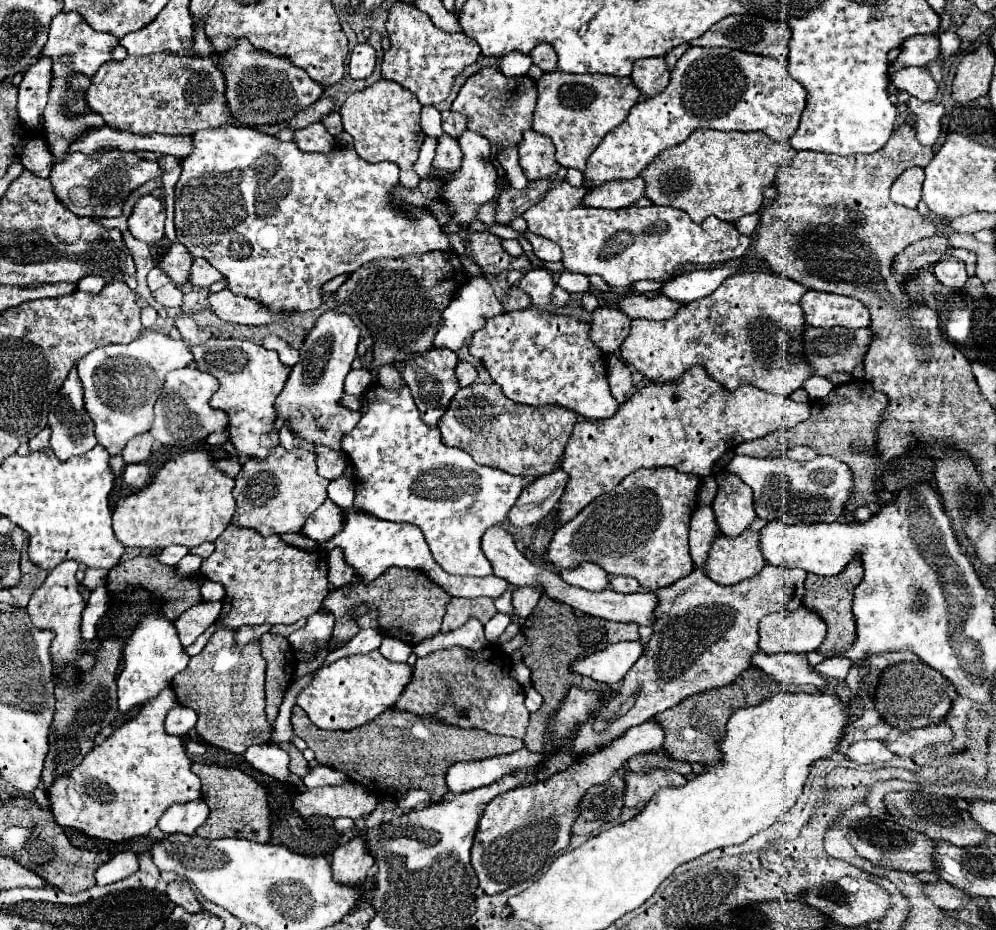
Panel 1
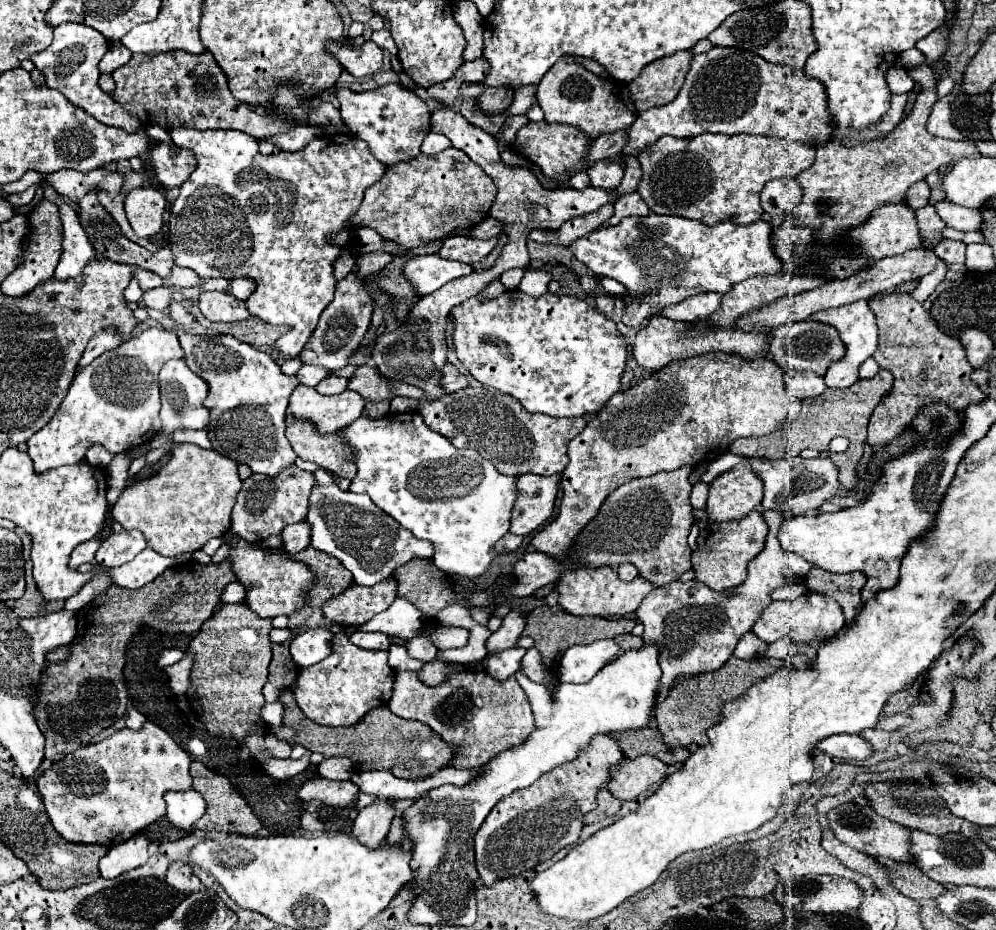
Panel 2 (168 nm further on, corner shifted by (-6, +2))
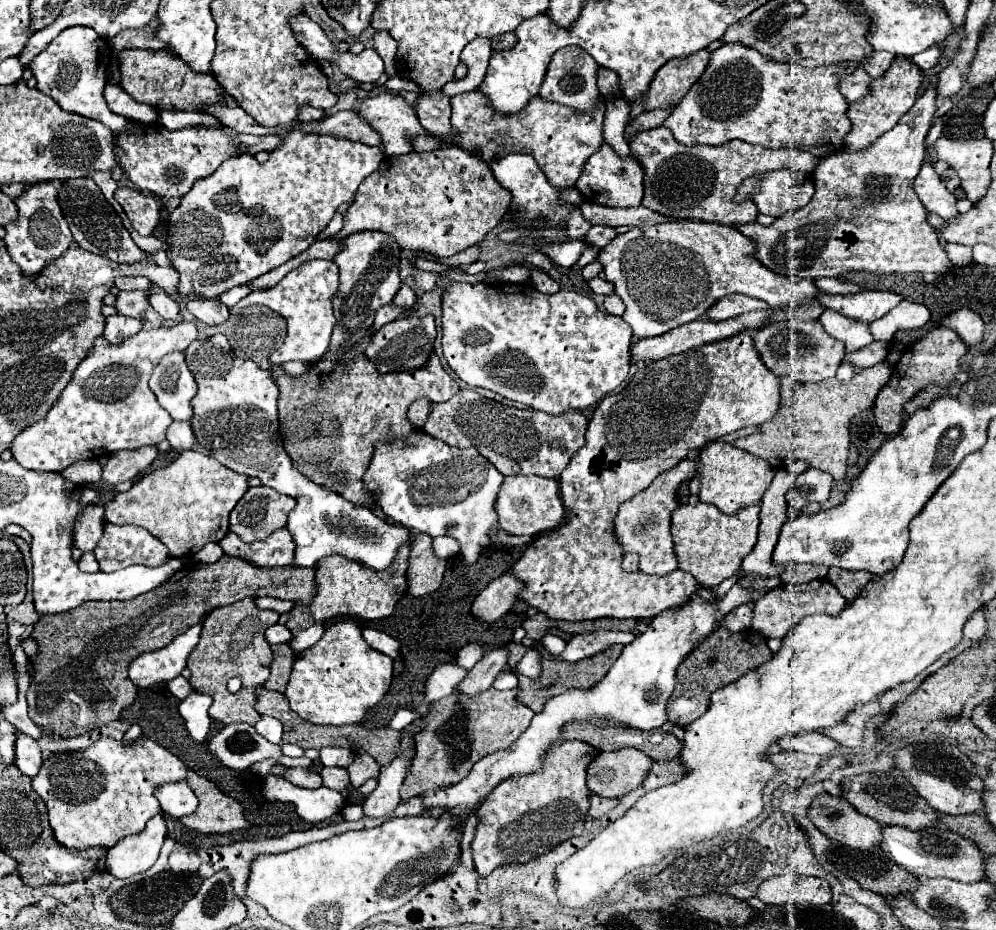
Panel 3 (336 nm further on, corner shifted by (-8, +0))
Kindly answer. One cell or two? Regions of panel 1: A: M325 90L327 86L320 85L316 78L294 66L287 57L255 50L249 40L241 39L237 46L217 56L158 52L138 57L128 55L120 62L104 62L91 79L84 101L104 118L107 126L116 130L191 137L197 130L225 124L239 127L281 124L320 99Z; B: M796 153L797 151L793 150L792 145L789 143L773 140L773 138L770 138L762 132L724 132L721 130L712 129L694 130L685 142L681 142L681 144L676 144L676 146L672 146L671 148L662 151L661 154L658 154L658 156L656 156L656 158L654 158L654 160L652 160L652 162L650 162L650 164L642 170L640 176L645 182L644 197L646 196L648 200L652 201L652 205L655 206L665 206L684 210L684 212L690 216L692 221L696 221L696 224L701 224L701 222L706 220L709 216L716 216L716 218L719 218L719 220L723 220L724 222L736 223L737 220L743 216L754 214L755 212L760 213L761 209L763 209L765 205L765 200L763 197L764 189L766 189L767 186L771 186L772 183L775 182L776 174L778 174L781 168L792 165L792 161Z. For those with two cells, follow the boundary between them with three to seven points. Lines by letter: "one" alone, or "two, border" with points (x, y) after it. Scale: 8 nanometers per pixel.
A: two, border (216, 56), (216, 65), (226, 84), (227, 108), (235, 118), (246, 125)
B: one

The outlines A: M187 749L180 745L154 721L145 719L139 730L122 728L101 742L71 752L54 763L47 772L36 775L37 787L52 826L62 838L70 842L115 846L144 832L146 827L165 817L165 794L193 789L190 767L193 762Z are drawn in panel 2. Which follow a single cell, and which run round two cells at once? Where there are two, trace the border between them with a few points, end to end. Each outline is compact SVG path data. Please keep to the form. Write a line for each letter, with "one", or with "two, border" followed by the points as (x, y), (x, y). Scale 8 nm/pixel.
A: one

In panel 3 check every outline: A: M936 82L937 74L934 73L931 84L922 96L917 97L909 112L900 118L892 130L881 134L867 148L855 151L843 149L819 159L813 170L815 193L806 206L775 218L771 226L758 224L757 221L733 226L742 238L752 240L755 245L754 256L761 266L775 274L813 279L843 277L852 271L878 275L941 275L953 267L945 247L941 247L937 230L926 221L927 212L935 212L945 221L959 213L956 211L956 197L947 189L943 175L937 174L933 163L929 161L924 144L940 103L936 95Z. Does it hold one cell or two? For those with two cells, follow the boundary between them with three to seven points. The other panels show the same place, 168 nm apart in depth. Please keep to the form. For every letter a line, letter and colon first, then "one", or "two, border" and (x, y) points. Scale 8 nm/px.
A: two, border (927, 157), (921, 164), (913, 182), (913, 190), (927, 211)

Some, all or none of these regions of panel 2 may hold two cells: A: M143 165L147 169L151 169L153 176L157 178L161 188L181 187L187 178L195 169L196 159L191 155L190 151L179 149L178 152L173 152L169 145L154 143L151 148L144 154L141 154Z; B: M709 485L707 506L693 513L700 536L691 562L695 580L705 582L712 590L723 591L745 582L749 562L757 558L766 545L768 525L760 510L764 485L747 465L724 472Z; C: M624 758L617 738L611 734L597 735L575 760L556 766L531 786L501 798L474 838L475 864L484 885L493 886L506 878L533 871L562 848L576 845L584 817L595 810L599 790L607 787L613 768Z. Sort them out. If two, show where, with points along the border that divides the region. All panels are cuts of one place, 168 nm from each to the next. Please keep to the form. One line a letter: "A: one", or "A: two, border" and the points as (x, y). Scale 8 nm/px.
A: one
B: two, border (705, 508), (705, 518), (714, 522), (740, 519), (754, 509), (759, 510)
C: one

